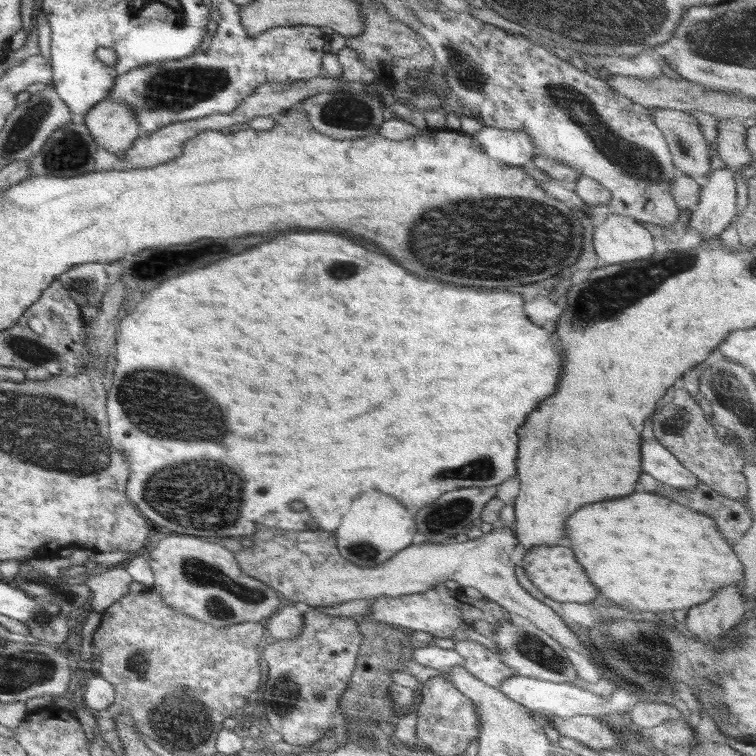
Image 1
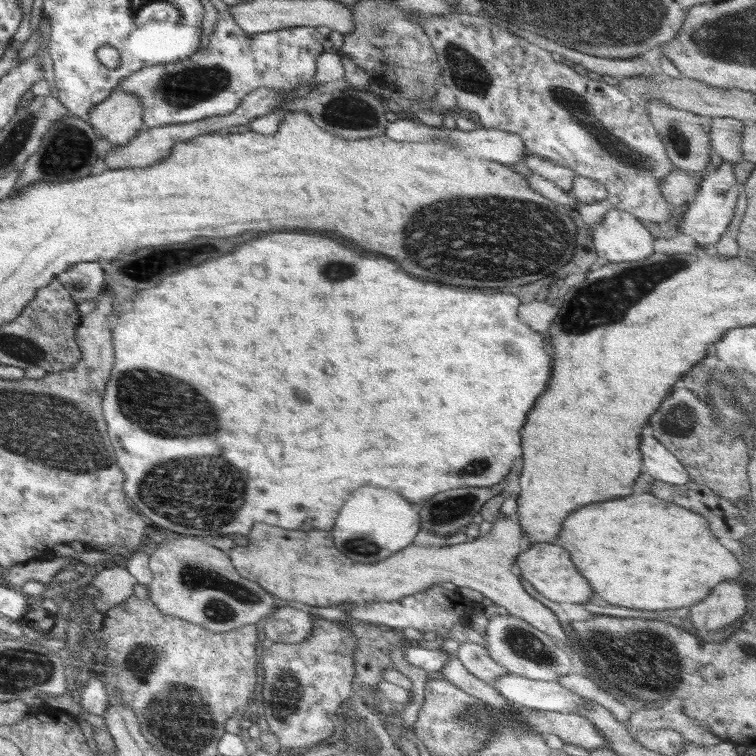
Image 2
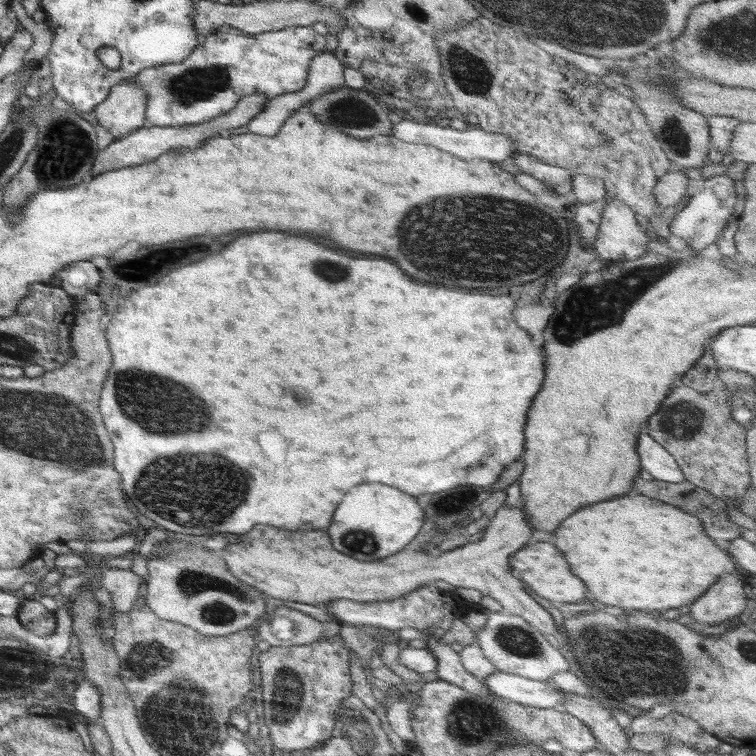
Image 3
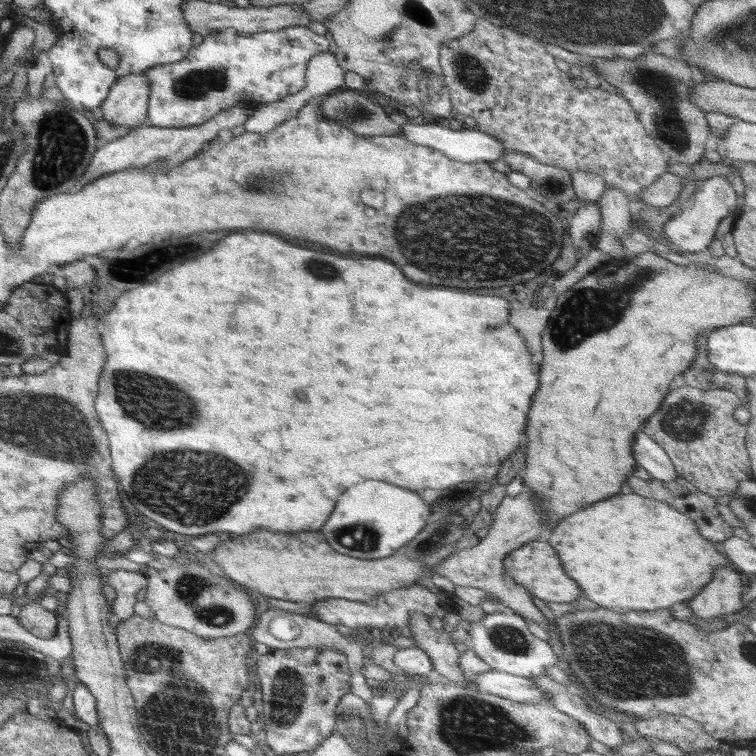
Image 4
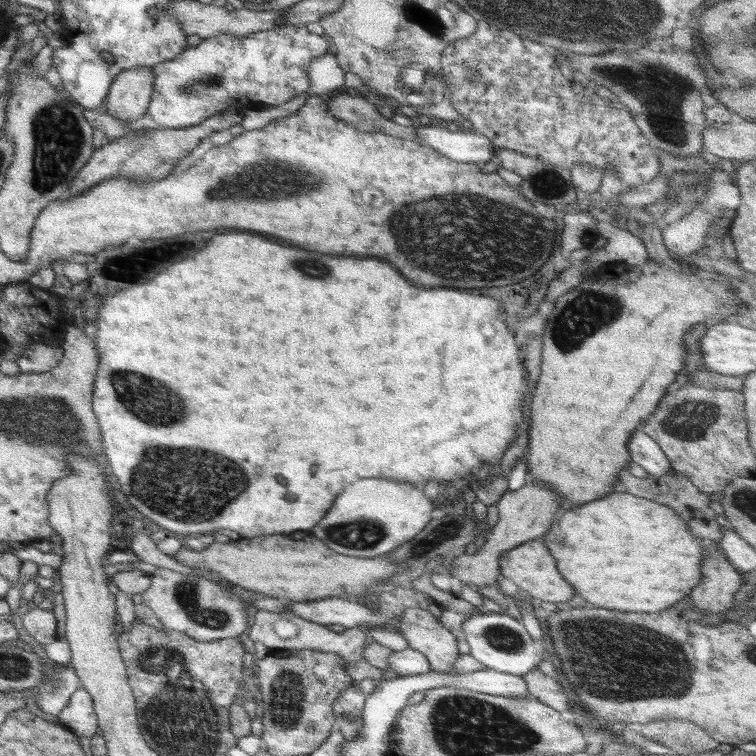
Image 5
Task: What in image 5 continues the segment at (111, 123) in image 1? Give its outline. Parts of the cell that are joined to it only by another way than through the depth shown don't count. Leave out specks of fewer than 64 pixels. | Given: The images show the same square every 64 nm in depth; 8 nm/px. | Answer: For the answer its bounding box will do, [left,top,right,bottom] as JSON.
[107,67,154,123]

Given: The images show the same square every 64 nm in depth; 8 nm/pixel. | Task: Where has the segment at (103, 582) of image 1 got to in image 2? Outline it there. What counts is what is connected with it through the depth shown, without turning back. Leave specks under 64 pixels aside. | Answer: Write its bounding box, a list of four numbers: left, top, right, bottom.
[91,565,138,614]

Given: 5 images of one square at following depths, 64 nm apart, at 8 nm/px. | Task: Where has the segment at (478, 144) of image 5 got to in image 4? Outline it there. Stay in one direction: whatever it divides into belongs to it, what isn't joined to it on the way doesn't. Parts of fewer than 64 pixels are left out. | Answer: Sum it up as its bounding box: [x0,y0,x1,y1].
[400,124,506,163]

